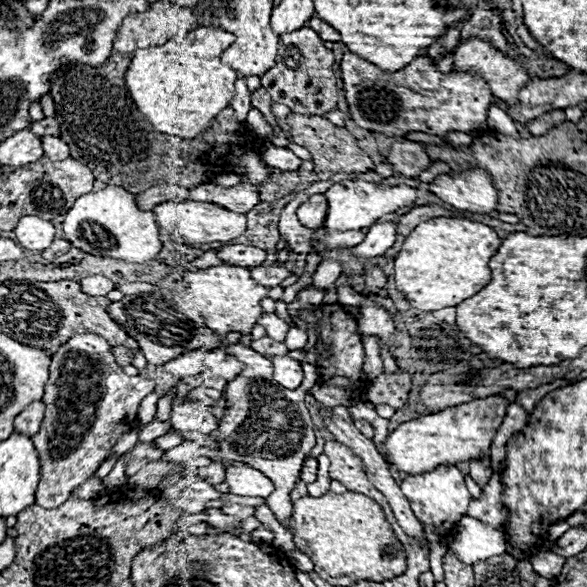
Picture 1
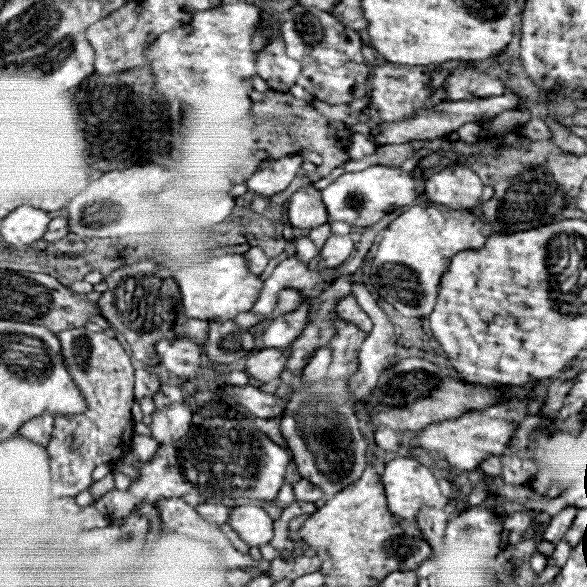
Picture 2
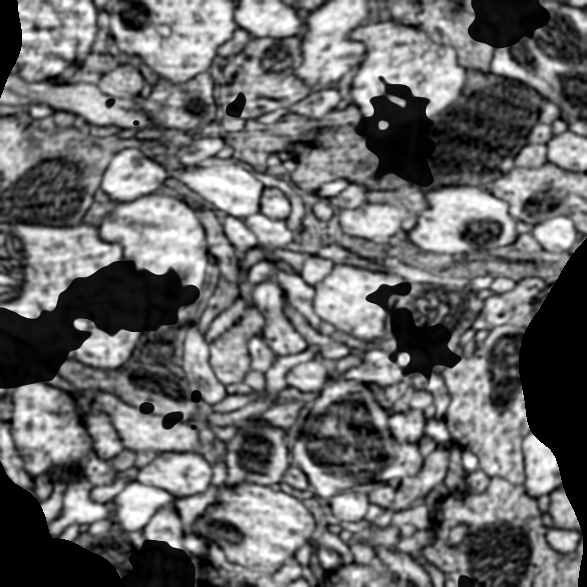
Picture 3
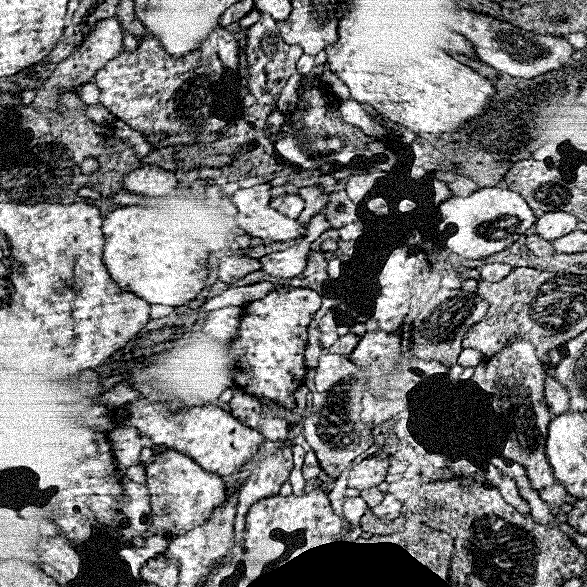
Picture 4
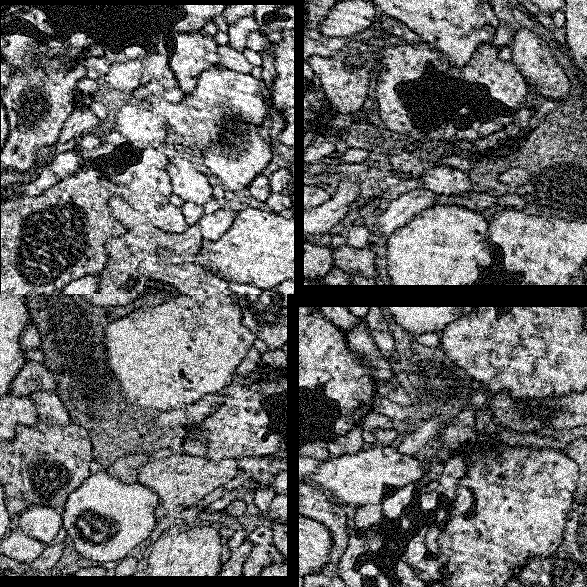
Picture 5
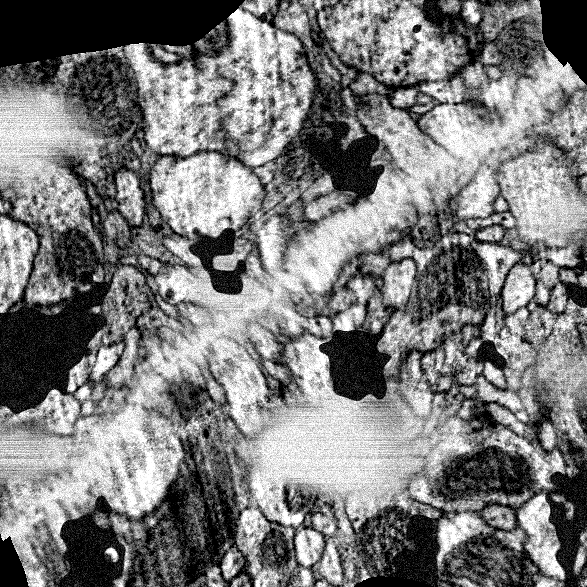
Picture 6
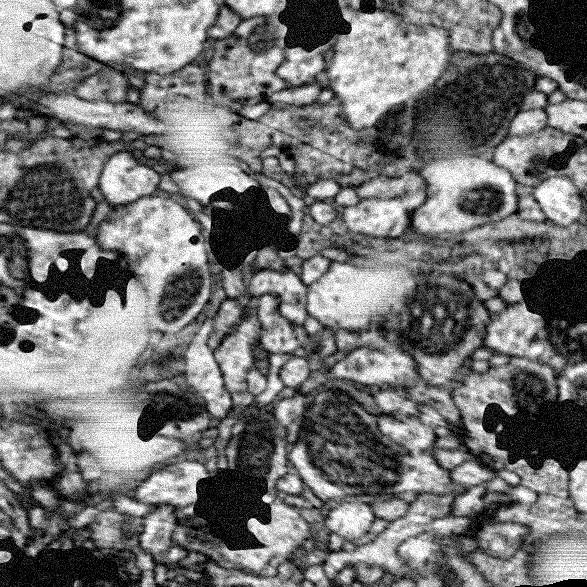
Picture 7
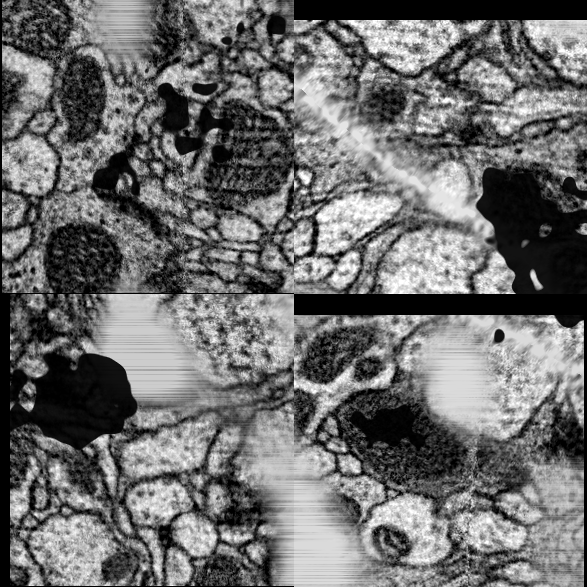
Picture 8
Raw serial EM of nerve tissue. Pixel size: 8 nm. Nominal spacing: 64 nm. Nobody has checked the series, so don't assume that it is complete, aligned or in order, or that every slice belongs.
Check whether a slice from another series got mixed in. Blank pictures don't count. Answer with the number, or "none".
none

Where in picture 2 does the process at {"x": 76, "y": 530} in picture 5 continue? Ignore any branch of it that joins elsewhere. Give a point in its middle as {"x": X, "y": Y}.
{"x": 117, "y": 206}

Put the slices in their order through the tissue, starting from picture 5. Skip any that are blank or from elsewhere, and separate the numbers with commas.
5, 4, 6, 1, 8, 3, 7, 2

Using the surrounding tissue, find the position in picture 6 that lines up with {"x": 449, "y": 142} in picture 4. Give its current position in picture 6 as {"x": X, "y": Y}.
{"x": 201, "y": 464}

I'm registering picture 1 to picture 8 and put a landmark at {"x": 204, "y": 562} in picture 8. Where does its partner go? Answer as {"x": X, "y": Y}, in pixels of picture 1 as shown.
{"x": 487, "y": 567}

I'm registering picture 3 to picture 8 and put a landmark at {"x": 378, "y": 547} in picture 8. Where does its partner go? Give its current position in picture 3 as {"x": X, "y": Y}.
{"x": 501, "y": 238}

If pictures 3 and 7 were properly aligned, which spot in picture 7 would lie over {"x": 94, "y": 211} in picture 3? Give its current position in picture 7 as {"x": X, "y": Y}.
{"x": 96, "y": 211}

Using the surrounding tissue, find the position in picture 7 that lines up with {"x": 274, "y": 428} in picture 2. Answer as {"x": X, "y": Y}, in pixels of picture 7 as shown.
{"x": 295, "y": 428}

